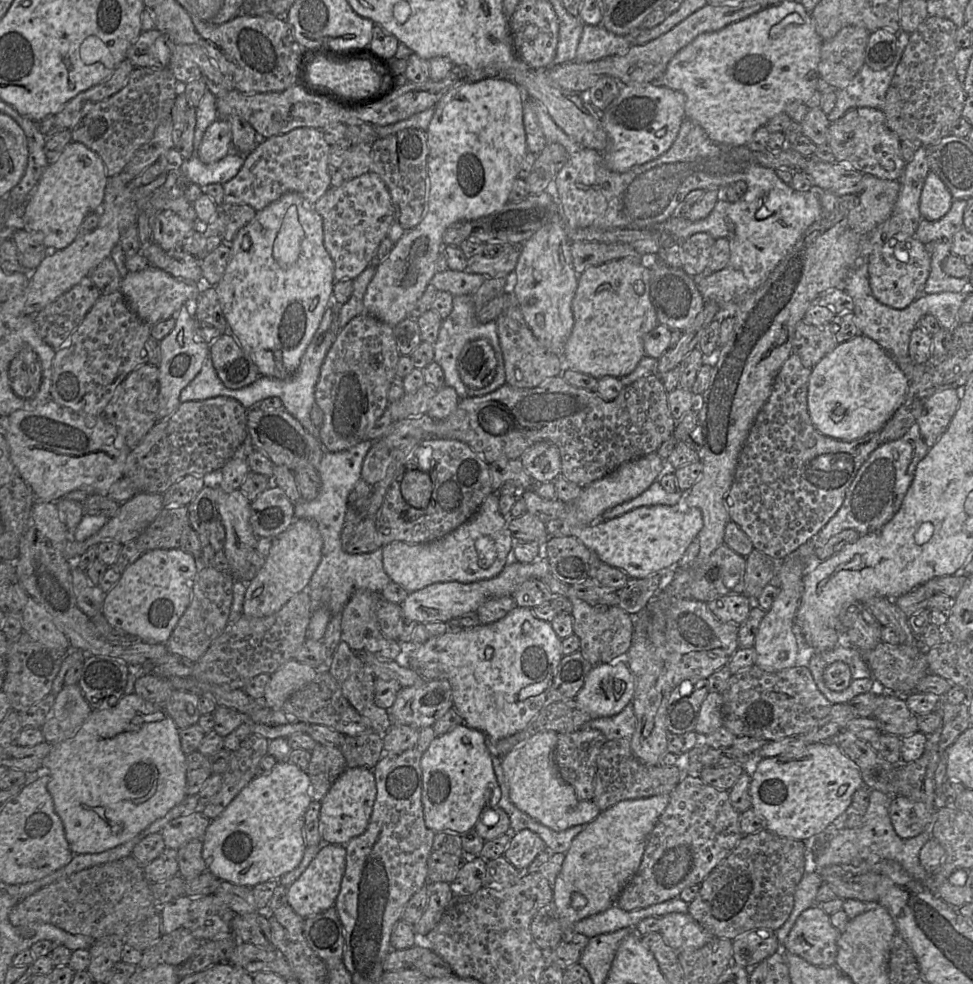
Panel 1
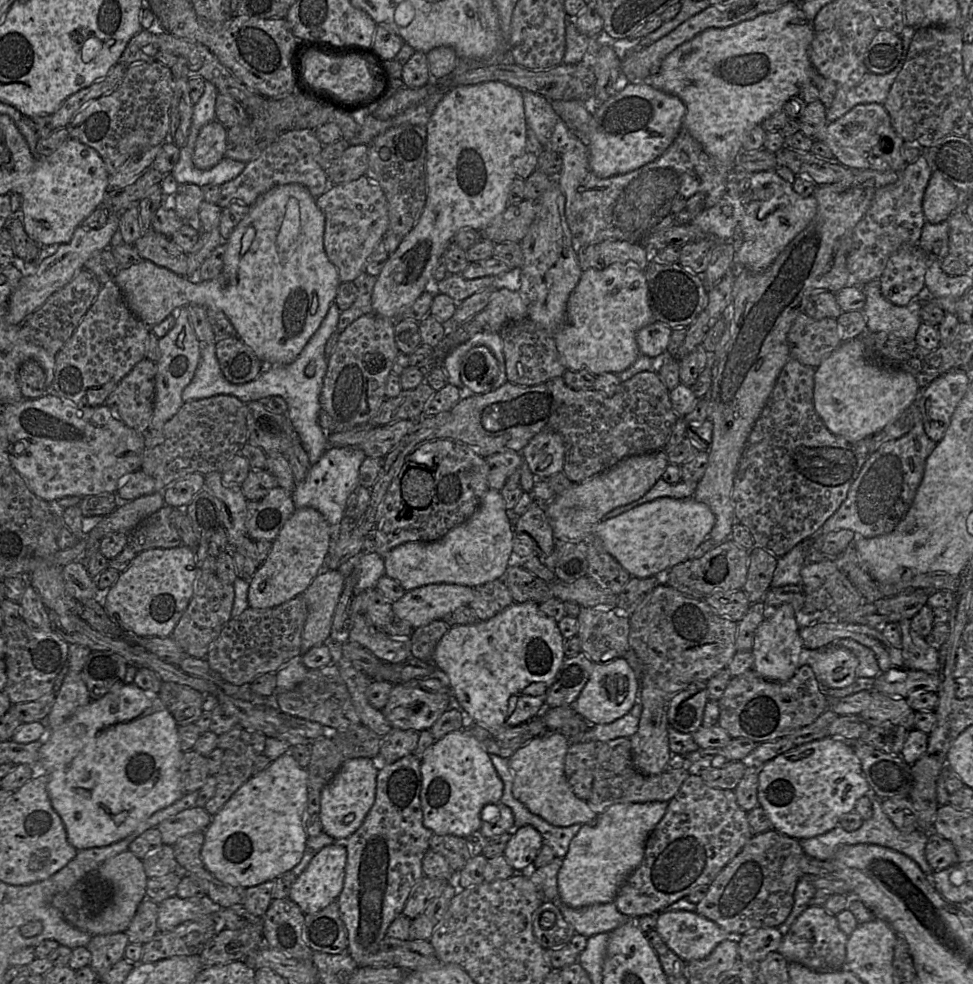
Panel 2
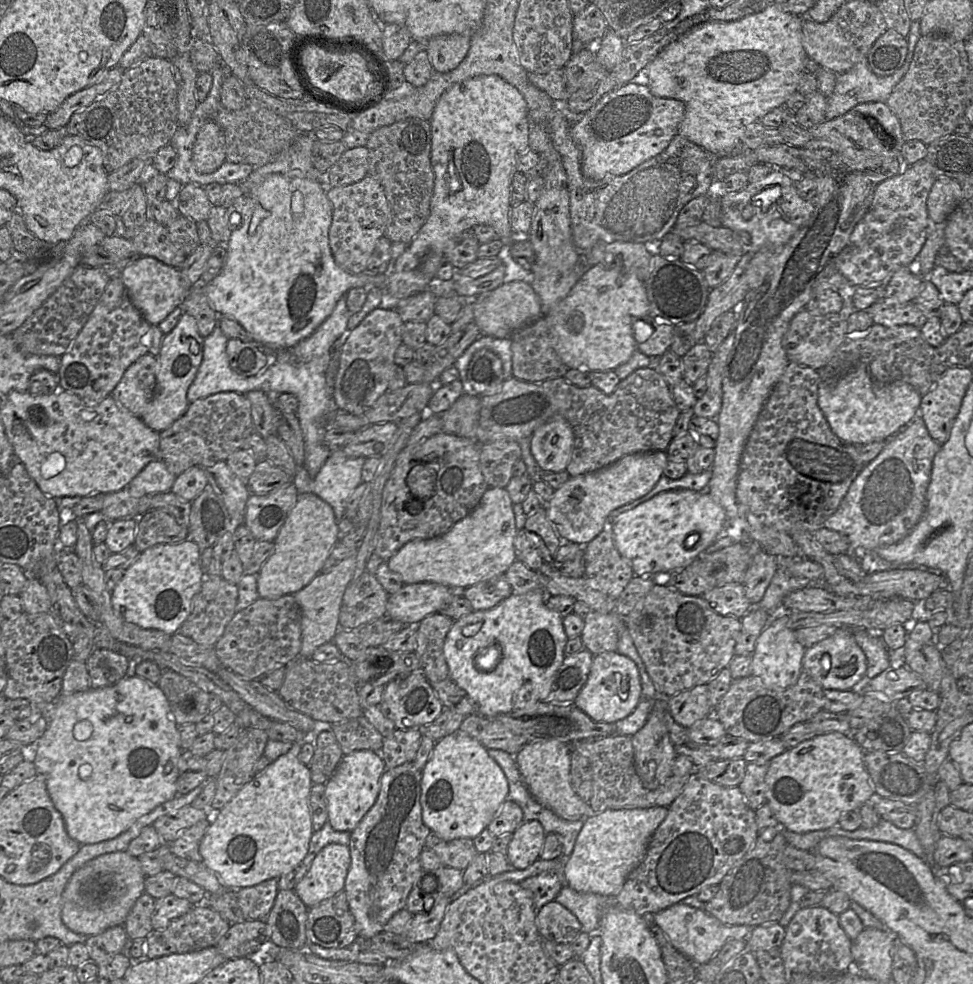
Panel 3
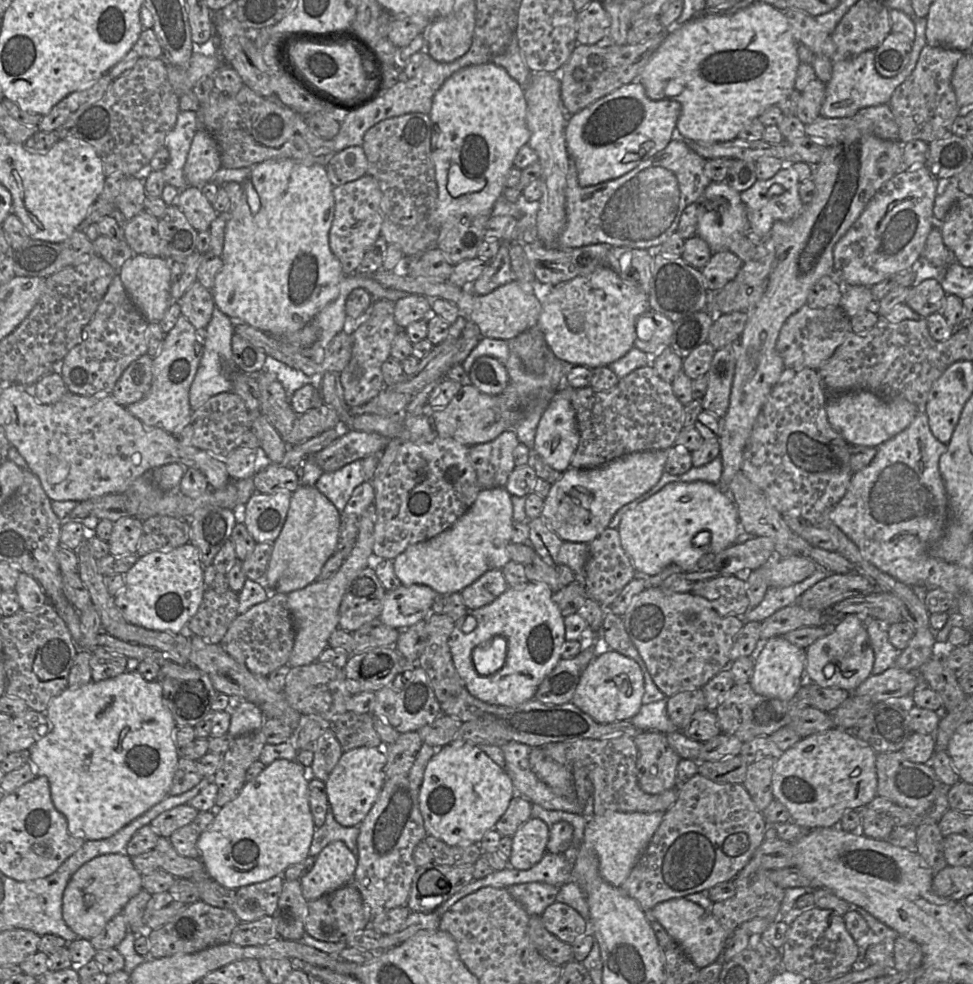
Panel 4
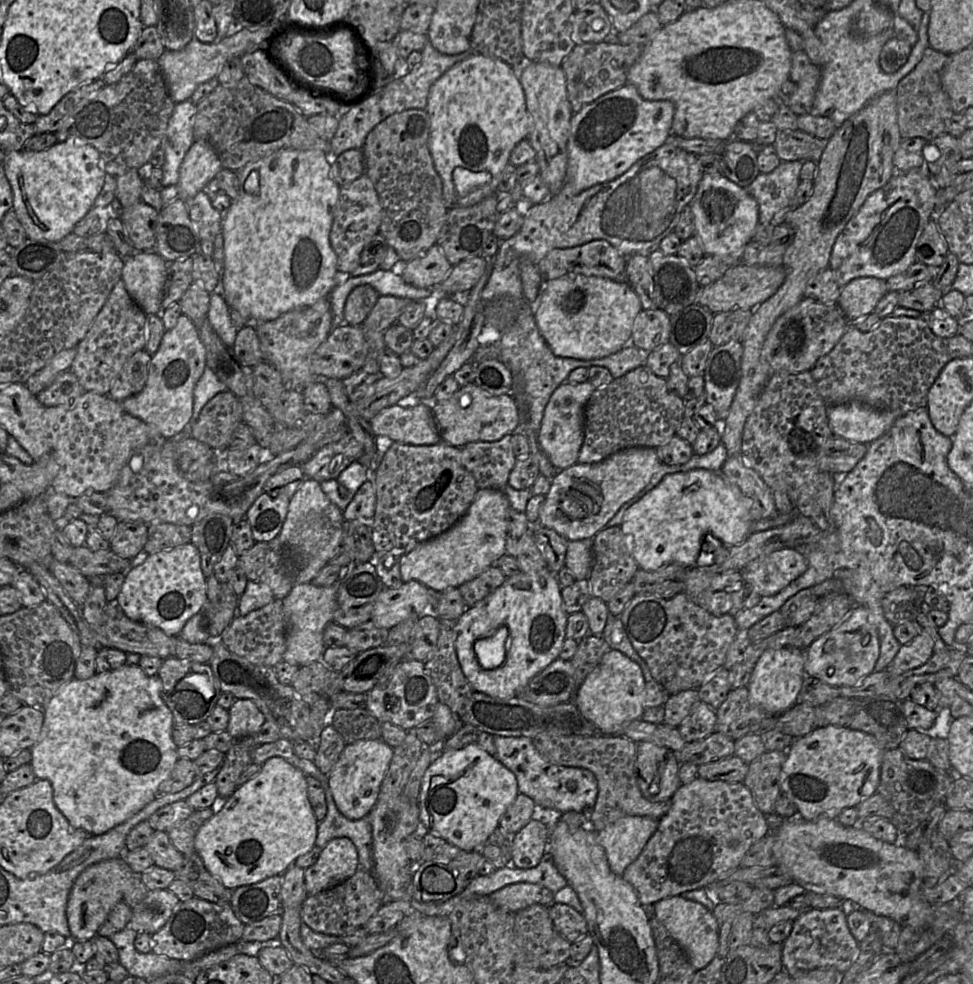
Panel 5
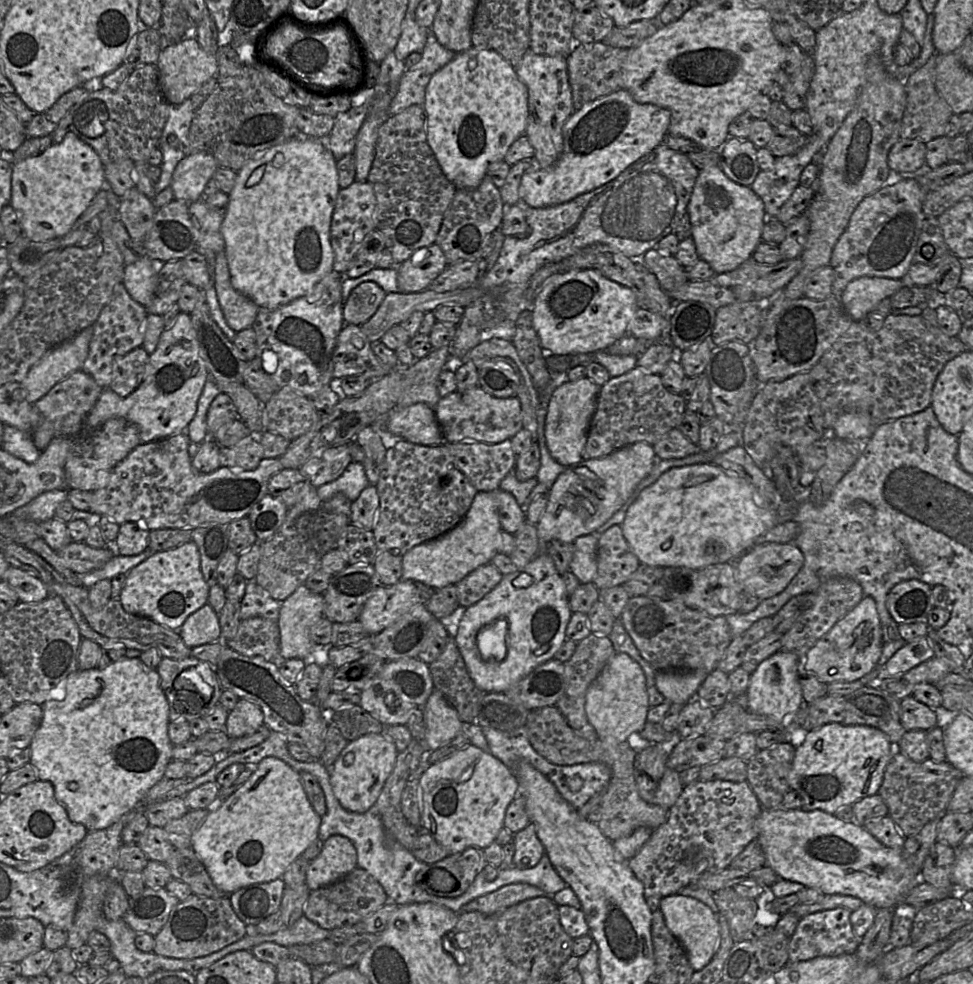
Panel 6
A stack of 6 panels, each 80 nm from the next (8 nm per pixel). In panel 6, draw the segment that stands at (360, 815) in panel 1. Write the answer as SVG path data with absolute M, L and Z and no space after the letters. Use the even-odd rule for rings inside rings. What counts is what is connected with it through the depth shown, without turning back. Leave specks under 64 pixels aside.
M370 733L350 741L331 767L331 784L341 805L356 813L371 809L395 767L398 753L395 743L384 733Z

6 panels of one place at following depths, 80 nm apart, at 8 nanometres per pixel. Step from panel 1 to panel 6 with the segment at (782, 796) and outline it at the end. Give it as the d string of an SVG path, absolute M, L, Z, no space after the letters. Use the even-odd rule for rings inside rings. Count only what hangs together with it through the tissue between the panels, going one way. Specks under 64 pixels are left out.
M836 722L804 732L800 738L792 741L797 742L797 746L788 776L791 790L800 795L801 809L806 811L818 809L830 814L835 814L843 806L853 805L865 797L877 794L883 781L885 768L895 751L895 746L892 745L886 734L877 728Z

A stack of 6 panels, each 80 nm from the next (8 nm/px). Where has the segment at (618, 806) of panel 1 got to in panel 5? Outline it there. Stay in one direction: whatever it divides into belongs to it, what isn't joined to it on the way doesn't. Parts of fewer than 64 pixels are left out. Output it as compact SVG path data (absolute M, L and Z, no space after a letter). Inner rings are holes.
M626 816L596 832L597 842L604 848L613 873L622 876L626 868L633 863L642 852L648 840L656 831L658 819L647 816Z

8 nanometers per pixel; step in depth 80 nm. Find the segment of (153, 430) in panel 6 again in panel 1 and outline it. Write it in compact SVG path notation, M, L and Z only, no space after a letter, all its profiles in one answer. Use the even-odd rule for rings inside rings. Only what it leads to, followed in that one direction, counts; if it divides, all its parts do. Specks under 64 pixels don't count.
M184 305L178 311L175 325L171 332L159 341L161 360L158 365L159 409L157 421L167 418L180 405L179 395L199 373L204 360L209 355L209 345L194 333L194 317Z

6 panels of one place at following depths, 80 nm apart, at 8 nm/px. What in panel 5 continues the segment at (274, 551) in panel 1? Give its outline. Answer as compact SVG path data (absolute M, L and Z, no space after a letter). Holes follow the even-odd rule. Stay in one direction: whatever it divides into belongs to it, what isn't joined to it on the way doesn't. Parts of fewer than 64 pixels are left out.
M306 479L290 498L287 516L278 534L279 545L286 551L287 559L294 568L294 585L310 583L328 564L341 545L343 522L342 511L323 493L320 483L313 479Z

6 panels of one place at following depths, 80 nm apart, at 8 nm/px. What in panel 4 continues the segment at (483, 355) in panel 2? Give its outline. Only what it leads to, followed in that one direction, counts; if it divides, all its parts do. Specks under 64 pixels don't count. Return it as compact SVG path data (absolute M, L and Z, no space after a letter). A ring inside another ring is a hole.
M481 356L474 361L469 379L478 390L488 395L500 395L510 382L506 366L491 356Z

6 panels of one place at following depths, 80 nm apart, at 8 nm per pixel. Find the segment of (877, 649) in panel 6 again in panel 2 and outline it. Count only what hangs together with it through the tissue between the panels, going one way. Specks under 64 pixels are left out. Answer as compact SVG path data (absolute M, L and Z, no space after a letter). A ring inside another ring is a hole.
M827 646L820 650L805 652L804 661L811 667L822 687L845 688L857 678L858 659L844 647Z

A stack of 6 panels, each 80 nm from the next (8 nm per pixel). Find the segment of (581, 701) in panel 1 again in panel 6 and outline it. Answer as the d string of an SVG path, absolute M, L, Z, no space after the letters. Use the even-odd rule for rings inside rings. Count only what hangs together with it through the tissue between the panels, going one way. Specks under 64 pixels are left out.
M616 652L586 692L585 711L598 739L627 741L632 733L639 733L644 728L649 709L646 679L641 666L628 654Z

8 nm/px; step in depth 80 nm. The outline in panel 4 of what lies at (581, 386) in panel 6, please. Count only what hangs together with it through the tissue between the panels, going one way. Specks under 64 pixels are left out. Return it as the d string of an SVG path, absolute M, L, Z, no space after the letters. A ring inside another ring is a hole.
M565 384L555 392L543 415L541 416L535 434L534 449L542 457L546 464L559 472L564 472L570 467L571 458L579 443L579 430L577 425L576 412L571 403L573 389L577 388L572 388Z

